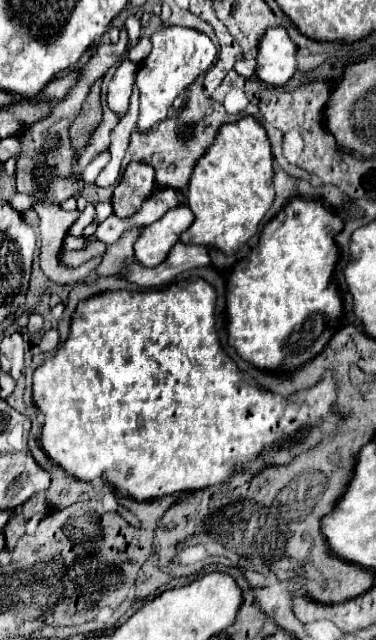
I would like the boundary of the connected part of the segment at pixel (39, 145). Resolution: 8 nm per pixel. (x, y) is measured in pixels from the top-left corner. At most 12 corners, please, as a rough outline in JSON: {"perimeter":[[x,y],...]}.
{"perimeter":[[128,34],[100,44],[52,114],[22,132],[16,192],[60,206],[72,180],[68,128],[90,84],[126,54]]}

